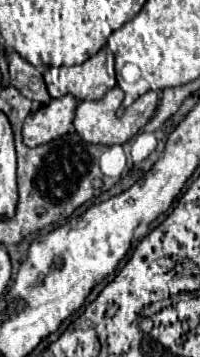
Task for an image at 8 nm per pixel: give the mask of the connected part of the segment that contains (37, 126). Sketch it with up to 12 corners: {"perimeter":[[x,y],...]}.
{"perimeter":[[51,99],[23,123],[23,143],[37,147],[65,135],[77,99]]}

